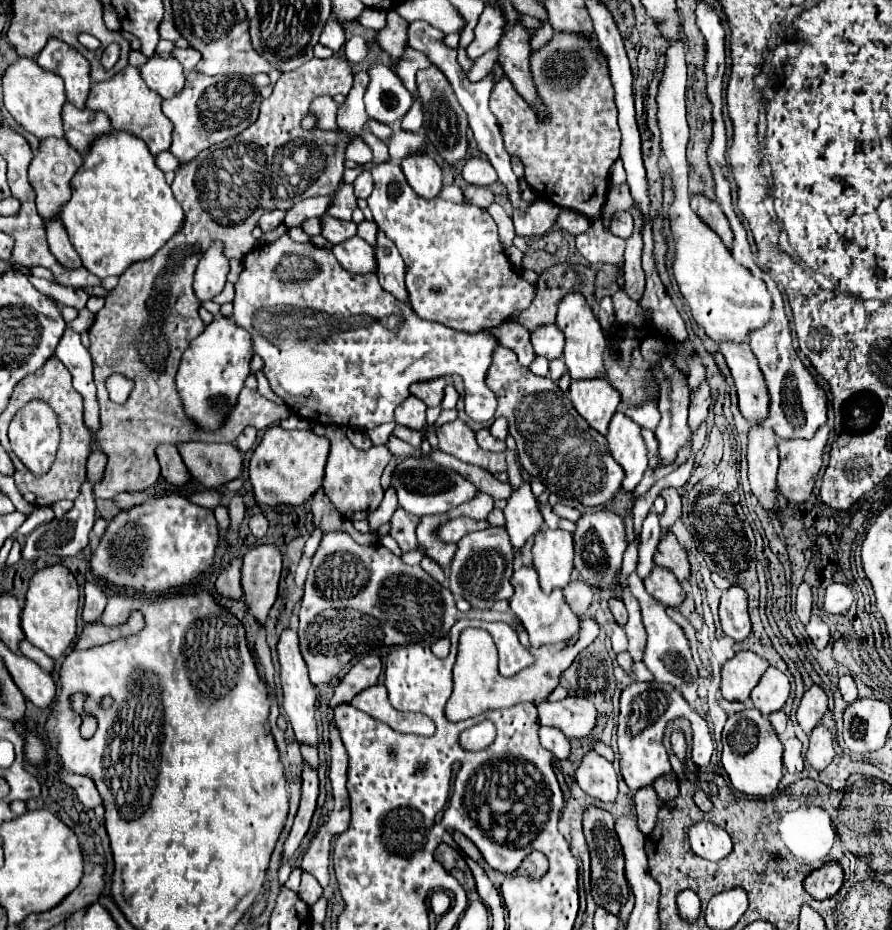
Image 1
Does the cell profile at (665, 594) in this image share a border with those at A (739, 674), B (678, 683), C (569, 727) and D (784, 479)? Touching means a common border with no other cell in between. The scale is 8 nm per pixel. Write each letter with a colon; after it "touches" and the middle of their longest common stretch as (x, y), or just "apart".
A: apart
B: touches (651, 595)
C: apart
D: apart

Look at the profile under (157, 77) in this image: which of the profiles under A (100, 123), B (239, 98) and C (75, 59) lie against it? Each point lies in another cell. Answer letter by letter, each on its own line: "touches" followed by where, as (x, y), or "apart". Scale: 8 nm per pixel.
A: apart
B: touches (180, 90)
C: apart

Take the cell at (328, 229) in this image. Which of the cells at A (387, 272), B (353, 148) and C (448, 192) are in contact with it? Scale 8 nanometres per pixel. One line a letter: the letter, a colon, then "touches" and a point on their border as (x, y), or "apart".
A: apart
B: apart
C: apart

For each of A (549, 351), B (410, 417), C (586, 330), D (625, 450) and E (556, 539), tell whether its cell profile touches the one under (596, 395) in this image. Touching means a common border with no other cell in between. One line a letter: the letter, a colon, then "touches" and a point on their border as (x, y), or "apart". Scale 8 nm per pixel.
A: apart
B: apart
C: touches (588, 378)
D: touches (610, 420)
E: apart

